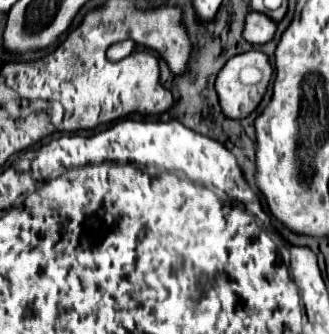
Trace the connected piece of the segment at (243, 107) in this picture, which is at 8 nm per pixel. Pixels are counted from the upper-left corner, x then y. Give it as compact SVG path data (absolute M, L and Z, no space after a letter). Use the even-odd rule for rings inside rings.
M249 50L245 54L233 56L223 66L223 70L219 72L217 82L215 82L215 90L219 94L219 102L221 102L225 116L237 118L237 120L249 116L263 100L267 86L271 82L271 76L273 76L271 62L269 62L267 54L263 54L261 50ZM245 66L259 68L263 72L263 80L259 84L253 84L253 86L243 84L241 70Z

